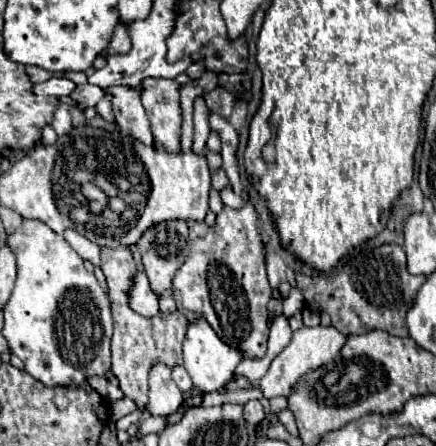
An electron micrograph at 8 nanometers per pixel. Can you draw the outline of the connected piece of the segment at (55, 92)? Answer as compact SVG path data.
M52 76L50 80L46 82L40 82L40 84L32 84L32 92L38 94L38 96L66 96L70 94L72 90L76 88L74 82L70 82L68 78L64 76Z

